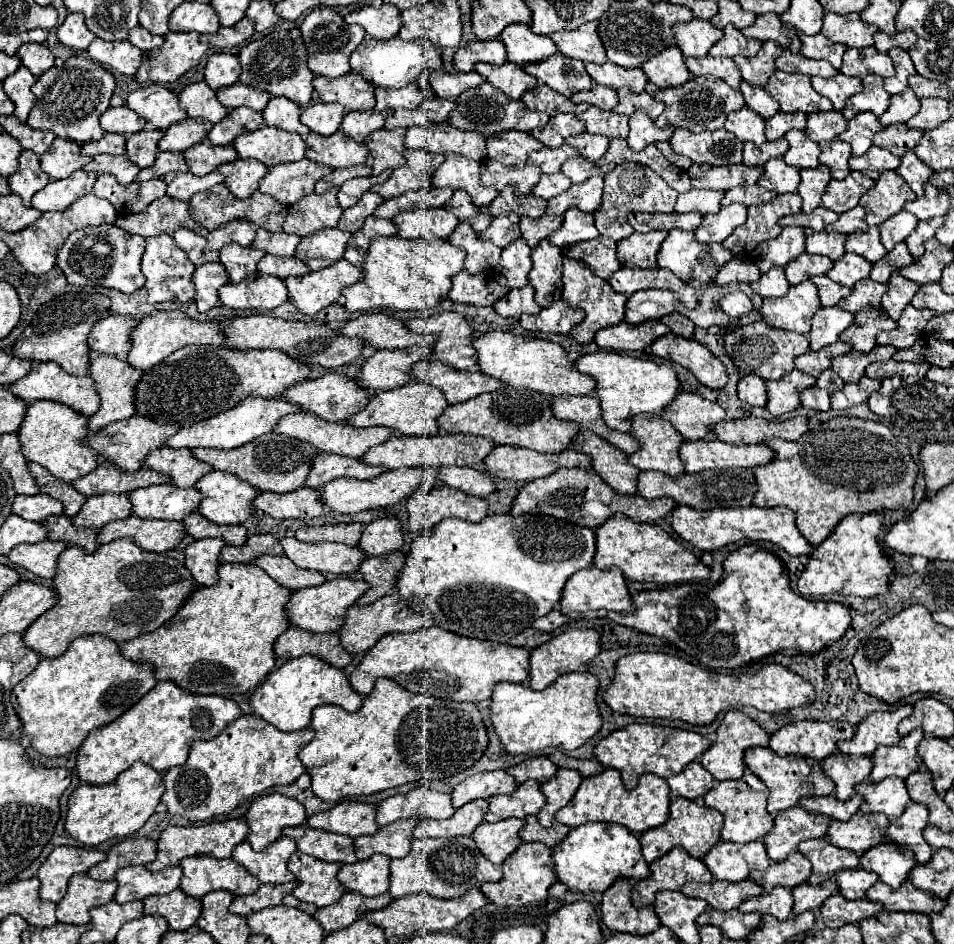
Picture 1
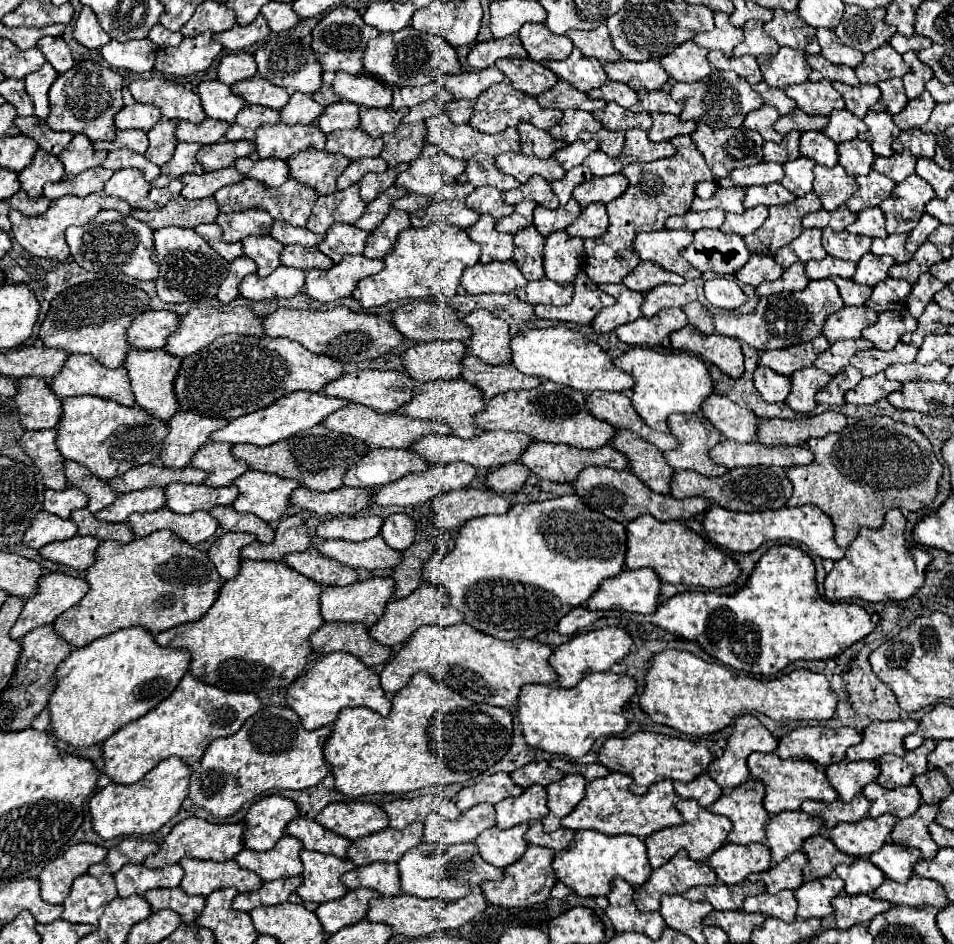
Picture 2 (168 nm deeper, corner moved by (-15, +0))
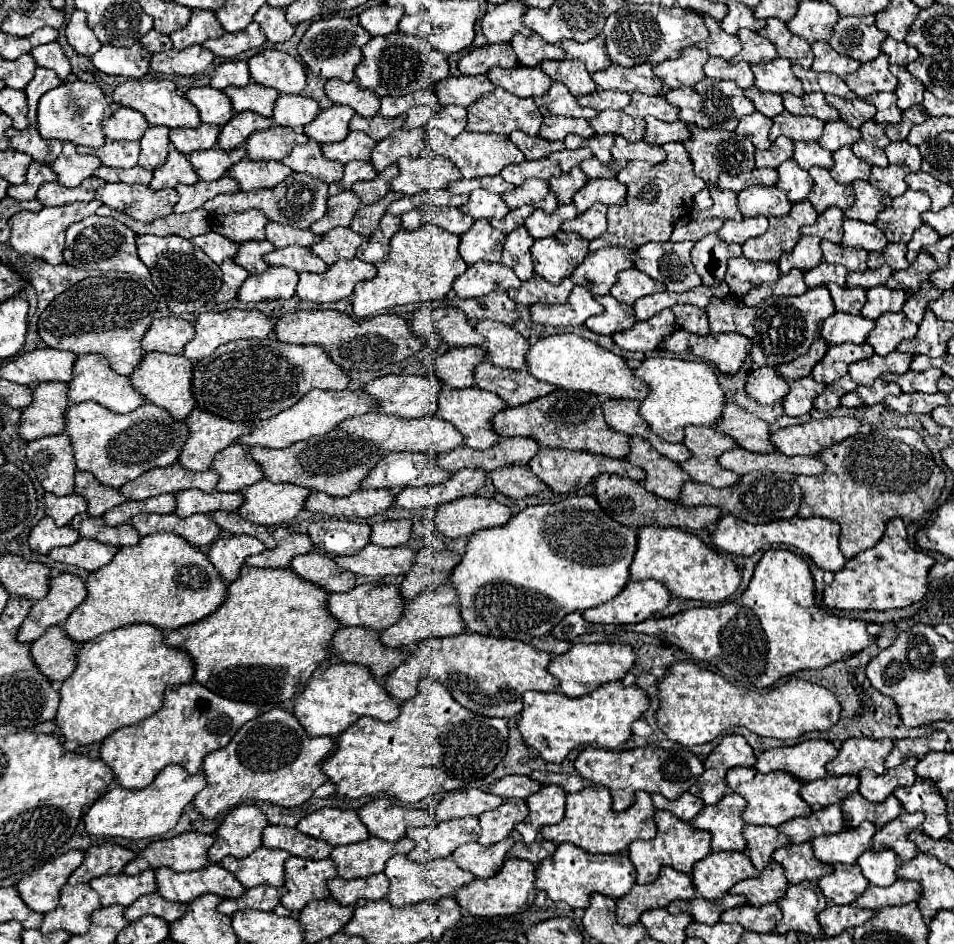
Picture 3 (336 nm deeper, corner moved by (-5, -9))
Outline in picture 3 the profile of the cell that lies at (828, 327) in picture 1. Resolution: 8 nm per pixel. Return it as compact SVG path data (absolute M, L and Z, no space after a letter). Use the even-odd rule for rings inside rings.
M833 313L825 319L821 327L821 337L827 341L827 345L839 345L839 343L863 343L873 329L873 321L861 317L861 315L845 315L845 313Z

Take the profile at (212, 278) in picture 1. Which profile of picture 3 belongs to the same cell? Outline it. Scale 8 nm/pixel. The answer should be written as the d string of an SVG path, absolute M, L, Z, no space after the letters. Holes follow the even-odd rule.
M225 259L221 263L221 271L223 271L223 287L215 295L215 303L227 303L235 299L237 289L249 277L249 271L241 269L241 265L237 265L233 259Z

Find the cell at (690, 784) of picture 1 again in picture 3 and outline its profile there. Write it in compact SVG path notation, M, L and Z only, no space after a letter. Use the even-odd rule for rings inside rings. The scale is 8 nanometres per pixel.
M657 793L657 795L653 795L653 803L655 803L655 807L657 809L665 809L665 811L671 811L673 815L677 815L679 819L683 819L683 821L693 821L695 819L695 815L703 809L703 801L701 801L701 797L697 797L697 795L693 795L693 793L683 793L679 799L675 799L675 801L669 801L669 799L665 799L661 793Z

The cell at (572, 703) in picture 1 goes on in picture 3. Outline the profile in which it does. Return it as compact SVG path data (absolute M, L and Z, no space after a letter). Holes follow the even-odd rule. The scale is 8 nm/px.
M621 681L599 685L593 693L577 699L555 691L527 691L523 695L523 711L519 713L517 727L527 747L539 751L545 761L563 763L567 755L581 745L605 749L617 749L623 745L631 737L631 723L641 717L641 713L647 709L647 703L647 695L637 685L625 687Z

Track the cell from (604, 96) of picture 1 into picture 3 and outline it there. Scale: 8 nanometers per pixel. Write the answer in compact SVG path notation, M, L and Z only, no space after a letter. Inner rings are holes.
M597 89L595 93L591 95L585 95L579 99L579 105L583 107L593 107L595 111L603 111L603 109L623 109L625 105L629 105L631 97L627 93L621 93L621 91L603 91L603 89Z

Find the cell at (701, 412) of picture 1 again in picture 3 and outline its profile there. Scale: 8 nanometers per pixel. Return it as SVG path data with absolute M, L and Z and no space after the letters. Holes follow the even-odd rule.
M727 401L725 411L713 425L717 431L727 433L741 449L755 453L771 453L775 451L769 443L769 425L755 415L739 409L735 403Z

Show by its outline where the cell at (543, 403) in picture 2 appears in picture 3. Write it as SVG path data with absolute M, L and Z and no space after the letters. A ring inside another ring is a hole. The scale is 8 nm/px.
M555 389L531 403L499 411L497 417L491 419L491 429L499 437L531 437L541 447L587 451L605 457L625 457L625 453L629 451L629 435L605 427L601 403L603 399L591 393L569 393Z

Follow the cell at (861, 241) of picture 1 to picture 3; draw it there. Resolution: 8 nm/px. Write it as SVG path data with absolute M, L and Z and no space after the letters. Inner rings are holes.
M887 243L887 247L881 253L875 253L875 251L869 253L867 265L869 267L889 265L893 271L905 269L905 267L909 267L909 263L905 259L905 253L907 253L907 245L905 243Z

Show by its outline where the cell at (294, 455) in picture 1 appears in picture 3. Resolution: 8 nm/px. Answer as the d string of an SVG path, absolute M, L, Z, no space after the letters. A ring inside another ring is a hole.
M331 431L327 435L311 437L309 441L299 441L291 447L277 451L251 447L247 457L261 467L265 479L269 479L271 483L293 483L311 491L329 493L331 497L347 497L349 493L361 489L361 479L369 475L381 455L371 441L365 441L361 437L349 437L341 431Z

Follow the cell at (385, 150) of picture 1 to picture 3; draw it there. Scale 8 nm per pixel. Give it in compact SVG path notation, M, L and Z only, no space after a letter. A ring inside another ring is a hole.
M423 127L411 131L397 129L387 139L381 139L371 157L371 165L375 167L375 171L381 173L385 167L397 167L399 157L419 157L423 149L423 133Z

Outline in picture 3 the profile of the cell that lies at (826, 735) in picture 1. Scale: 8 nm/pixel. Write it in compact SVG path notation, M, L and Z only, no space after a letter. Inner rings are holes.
M809 739L791 747L777 747L759 753L757 769L761 773L771 771L787 771L799 781L807 783L827 775L825 765L835 759L839 749L831 741Z

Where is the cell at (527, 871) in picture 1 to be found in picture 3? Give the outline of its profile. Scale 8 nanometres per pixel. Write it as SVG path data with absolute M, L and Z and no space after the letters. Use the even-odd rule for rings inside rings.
M509 857L501 871L495 877L489 879L475 879L469 885L465 885L461 891L457 891L457 901L463 909L467 909L473 915L481 917L495 917L495 915L515 915L523 911L527 905L533 903L537 891L535 891L535 867L533 863L525 859L513 859Z

